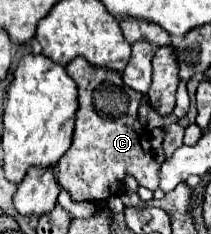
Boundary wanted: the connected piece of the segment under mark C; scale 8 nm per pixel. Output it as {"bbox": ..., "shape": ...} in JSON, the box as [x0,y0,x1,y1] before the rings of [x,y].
{"bbox":[54,56,160,204],"shape":[[[80,56],[72,60],[66,70],[78,84],[80,106],[76,112],[72,146],[54,168],[60,186],[72,196],[74,202],[94,204],[120,194],[126,176],[134,176],[140,186],[150,190],[150,168],[160,168],[160,164],[150,164],[150,160],[154,160],[150,134],[138,120],[138,108],[144,96],[122,84],[120,72],[94,68]]]}

